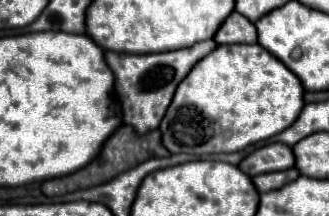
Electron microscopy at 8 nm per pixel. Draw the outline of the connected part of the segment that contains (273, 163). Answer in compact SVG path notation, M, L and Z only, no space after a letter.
M281 142L257 148L253 154L249 154L239 164L239 168L251 178L259 176L259 174L267 174L267 172L287 170L287 168L293 168L293 166L295 166L293 150L287 144L281 144Z

